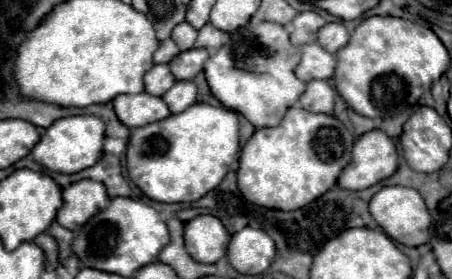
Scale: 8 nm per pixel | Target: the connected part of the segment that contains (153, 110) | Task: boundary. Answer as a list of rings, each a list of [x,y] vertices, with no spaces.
[[[148,93],[118,95],[114,99],[114,111],[118,119],[130,129],[162,121],[170,115],[168,105],[160,97],[154,97]]]

